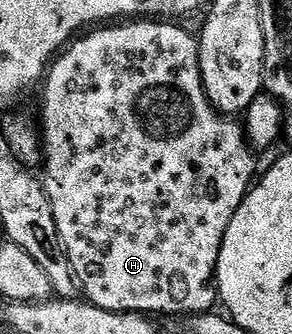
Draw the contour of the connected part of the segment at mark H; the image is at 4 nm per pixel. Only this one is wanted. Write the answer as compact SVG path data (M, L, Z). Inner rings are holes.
M135 19L130 23L115 23L110 27L96 28L94 31L83 35L88 35L88 37L80 36L78 39L72 40L54 58L53 64L48 68L45 80L41 85L41 90L43 89L43 125L41 121L41 161L43 164L42 169L44 168L43 173L41 172L41 180L43 182L43 190L47 193L49 203L53 207L53 219L57 223L57 231L61 235L61 243L65 247L67 258L75 272L75 279L79 283L82 296L90 301L91 304L101 307L105 311L113 311L114 313L141 313L144 315L159 315L155 313L187 313L186 315L198 315L200 313L212 312L216 308L215 305L217 305L215 268L221 255L221 243L225 239L225 231L229 231L229 223L233 219L233 215L237 215L237 207L241 207L241 203L247 197L248 189L251 188L257 177L257 170L255 168L256 154L247 143L244 126L240 122L238 125L235 122L238 120L234 116L219 113L209 103L209 99L203 90L203 80L201 79L201 71L199 70L199 42L192 34L190 37L179 25L182 24L168 23L163 19Z

